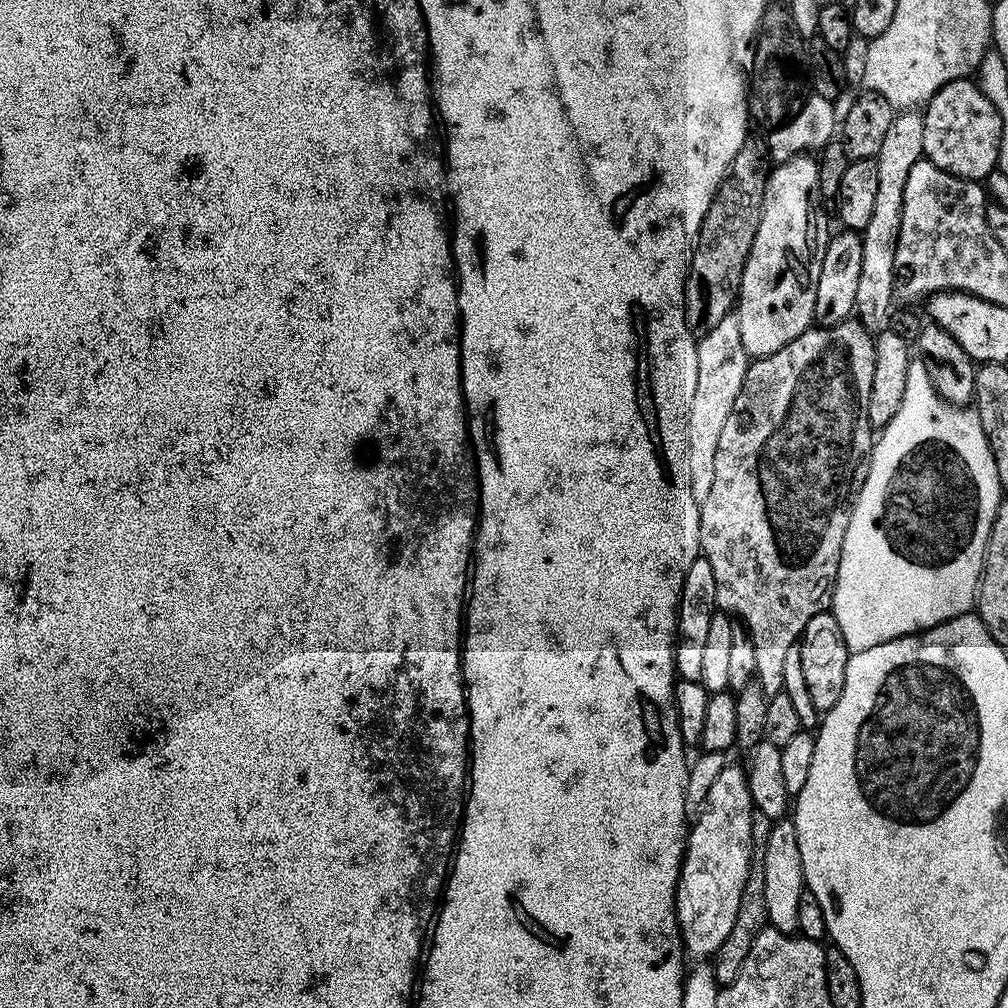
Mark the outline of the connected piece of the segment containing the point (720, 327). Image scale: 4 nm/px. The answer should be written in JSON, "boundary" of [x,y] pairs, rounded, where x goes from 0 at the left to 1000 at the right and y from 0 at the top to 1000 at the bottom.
{"boundary":[[[726,312],[716,315],[716,319],[693,334],[690,346],[692,384],[688,386],[683,412],[683,469],[688,494],[697,498],[700,490],[704,490],[704,481],[708,479],[708,450],[712,450],[712,431],[716,431],[716,423],[720,423],[724,407],[728,407],[728,395],[732,395],[732,387],[736,387],[744,354],[736,343],[736,327],[732,327],[732,319]]]}

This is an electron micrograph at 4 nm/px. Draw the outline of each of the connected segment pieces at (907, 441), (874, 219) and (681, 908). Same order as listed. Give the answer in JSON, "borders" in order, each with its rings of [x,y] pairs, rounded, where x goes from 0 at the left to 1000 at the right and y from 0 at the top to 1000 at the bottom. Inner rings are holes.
{"borders":[[[[912,359],[905,360],[899,371],[899,391],[895,391],[895,403],[891,403],[891,411],[887,411],[887,415],[883,415],[881,422],[868,434],[861,463],[852,477],[851,487],[847,492],[843,522],[835,538],[835,550],[823,606],[835,625],[835,633],[839,637],[842,648],[863,645],[863,641],[891,635],[894,631],[912,629],[929,622],[930,619],[937,618],[938,615],[944,615],[948,611],[955,611],[965,606],[968,588],[972,582],[972,567],[976,563],[976,547],[980,541],[982,526],[993,495],[994,485],[990,478],[990,466],[986,463],[986,450],[982,450],[982,442],[978,438],[974,419],[967,408],[942,401],[928,392],[923,371],[919,371],[919,363]]],[[[897,109],[890,115],[893,116],[881,123],[879,133],[875,137],[875,145],[867,156],[871,165],[871,193],[867,199],[863,220],[859,220],[855,227],[855,273],[851,275],[851,296],[847,313],[859,328],[866,331],[880,329],[883,325],[883,311],[887,306],[889,287],[887,248],[895,220],[895,192],[899,192],[899,177],[903,173],[903,165],[907,165],[907,161],[917,155],[916,114],[909,109]]],[[[726,756],[719,757],[716,768],[712,768],[712,773],[704,780],[704,788],[700,788],[700,800],[696,804],[696,812],[686,814],[683,823],[683,838],[679,844],[679,854],[675,860],[675,870],[673,871],[673,879],[671,880],[671,914],[675,916],[675,931],[679,934],[679,942],[684,949],[688,948],[688,953],[698,954],[703,950],[709,949],[712,941],[716,938],[716,935],[720,935],[720,931],[724,928],[724,923],[728,919],[728,911],[732,911],[732,899],[736,895],[736,887],[738,880],[742,874],[742,864],[746,858],[746,793],[744,792],[744,780],[742,779],[742,768],[737,761],[734,762]]]]}

